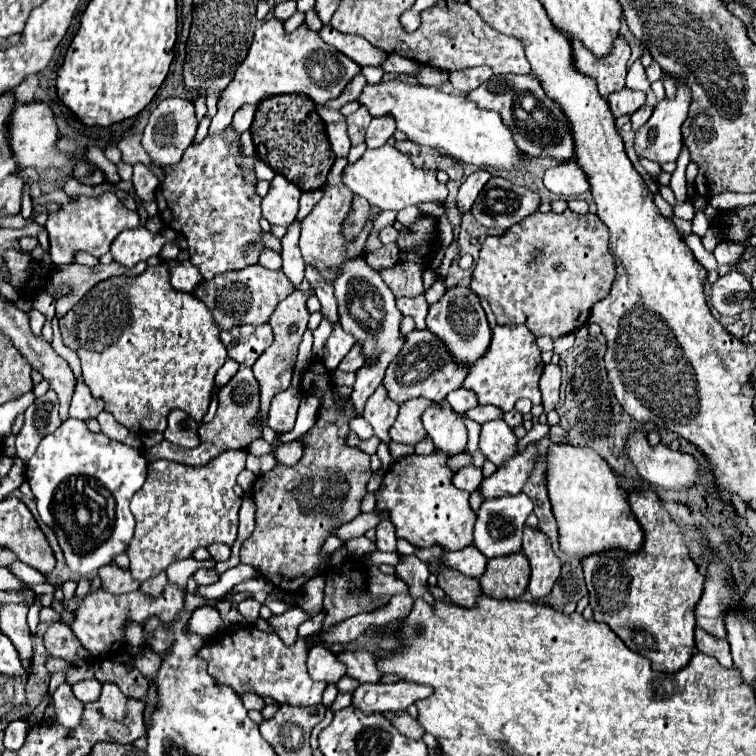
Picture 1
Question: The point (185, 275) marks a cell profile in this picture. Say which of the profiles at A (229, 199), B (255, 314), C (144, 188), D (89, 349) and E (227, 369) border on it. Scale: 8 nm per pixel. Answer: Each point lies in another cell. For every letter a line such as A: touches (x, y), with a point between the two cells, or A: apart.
A: touches (197, 268)
B: touches (198, 286)
C: apart
D: touches (171, 283)
E: apart

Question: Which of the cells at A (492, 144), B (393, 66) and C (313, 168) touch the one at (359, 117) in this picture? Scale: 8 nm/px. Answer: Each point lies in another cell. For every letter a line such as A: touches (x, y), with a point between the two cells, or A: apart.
A: touches (367, 110)
B: apart
C: apart

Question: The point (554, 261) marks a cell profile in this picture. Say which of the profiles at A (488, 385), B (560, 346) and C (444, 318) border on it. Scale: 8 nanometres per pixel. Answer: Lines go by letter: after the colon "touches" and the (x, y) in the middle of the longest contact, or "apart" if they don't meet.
A: touches (519, 323)
B: touches (563, 335)
C: touches (474, 292)

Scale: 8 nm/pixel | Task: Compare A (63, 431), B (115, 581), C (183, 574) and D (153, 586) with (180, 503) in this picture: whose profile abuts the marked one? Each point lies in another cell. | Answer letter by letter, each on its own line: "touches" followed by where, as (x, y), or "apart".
A: touches (130, 508)
B: touches (134, 576)
C: touches (178, 560)
D: touches (153, 575)

